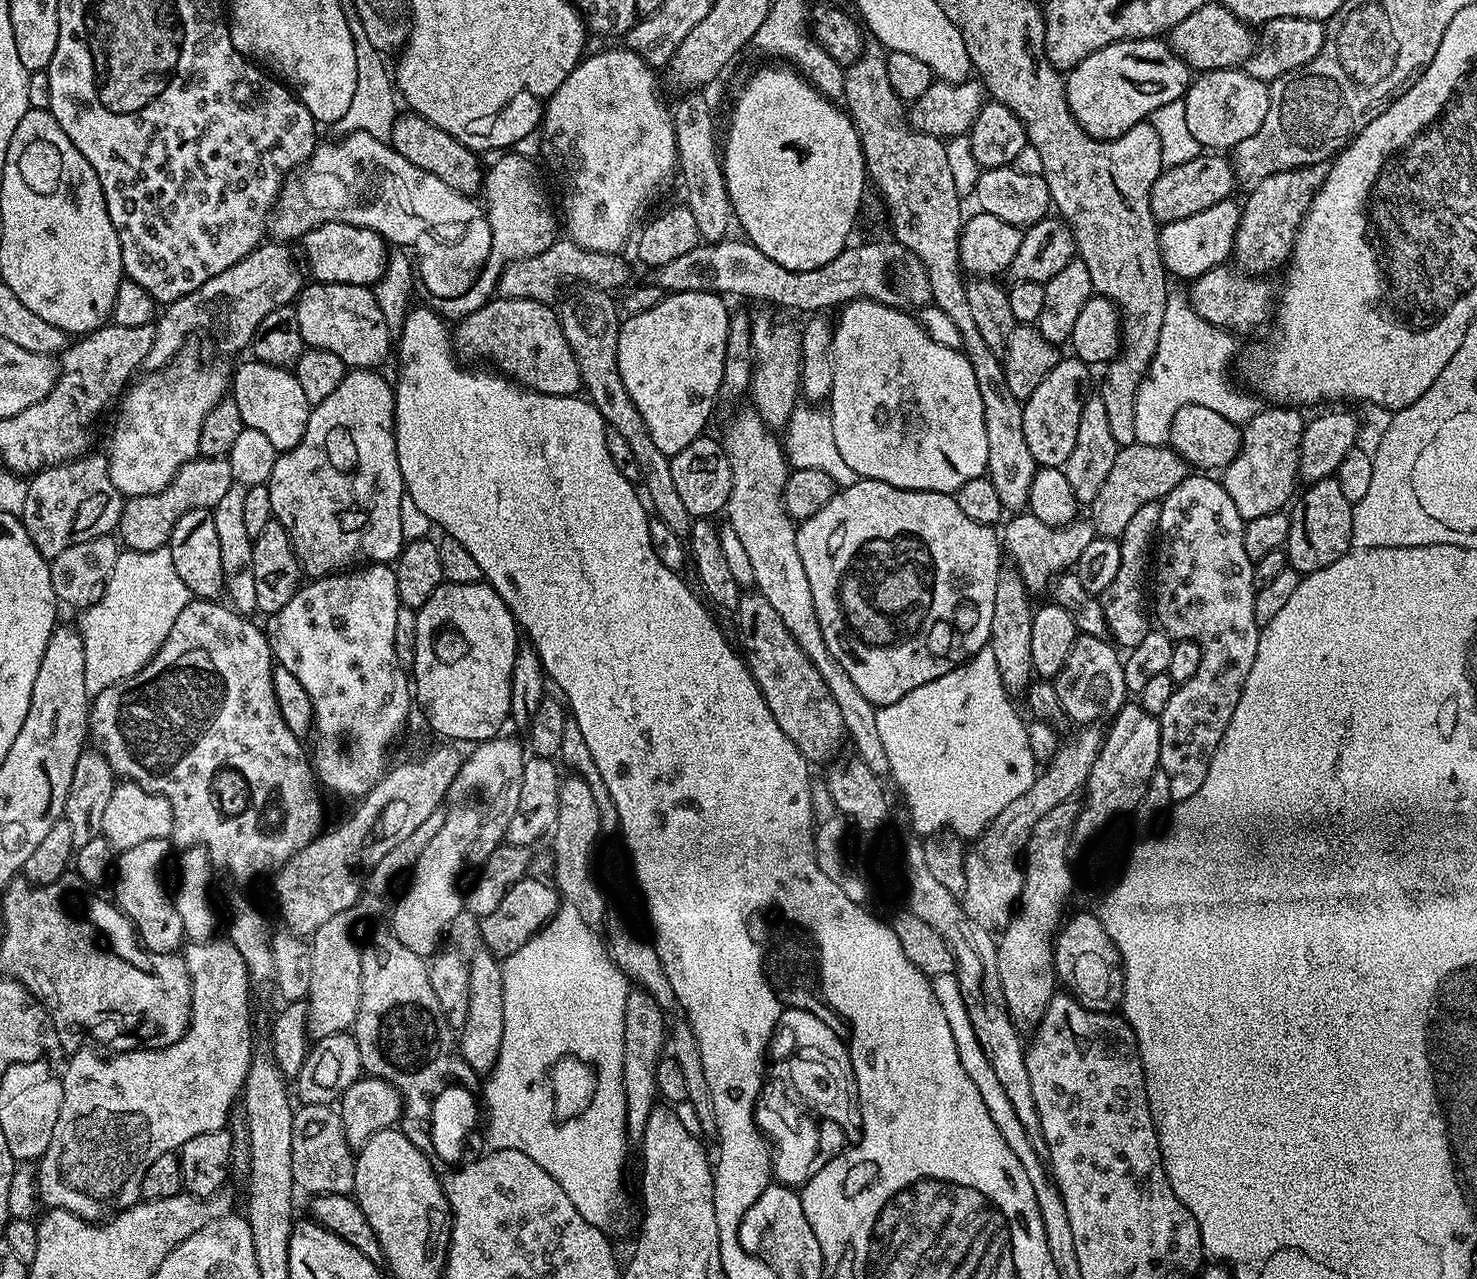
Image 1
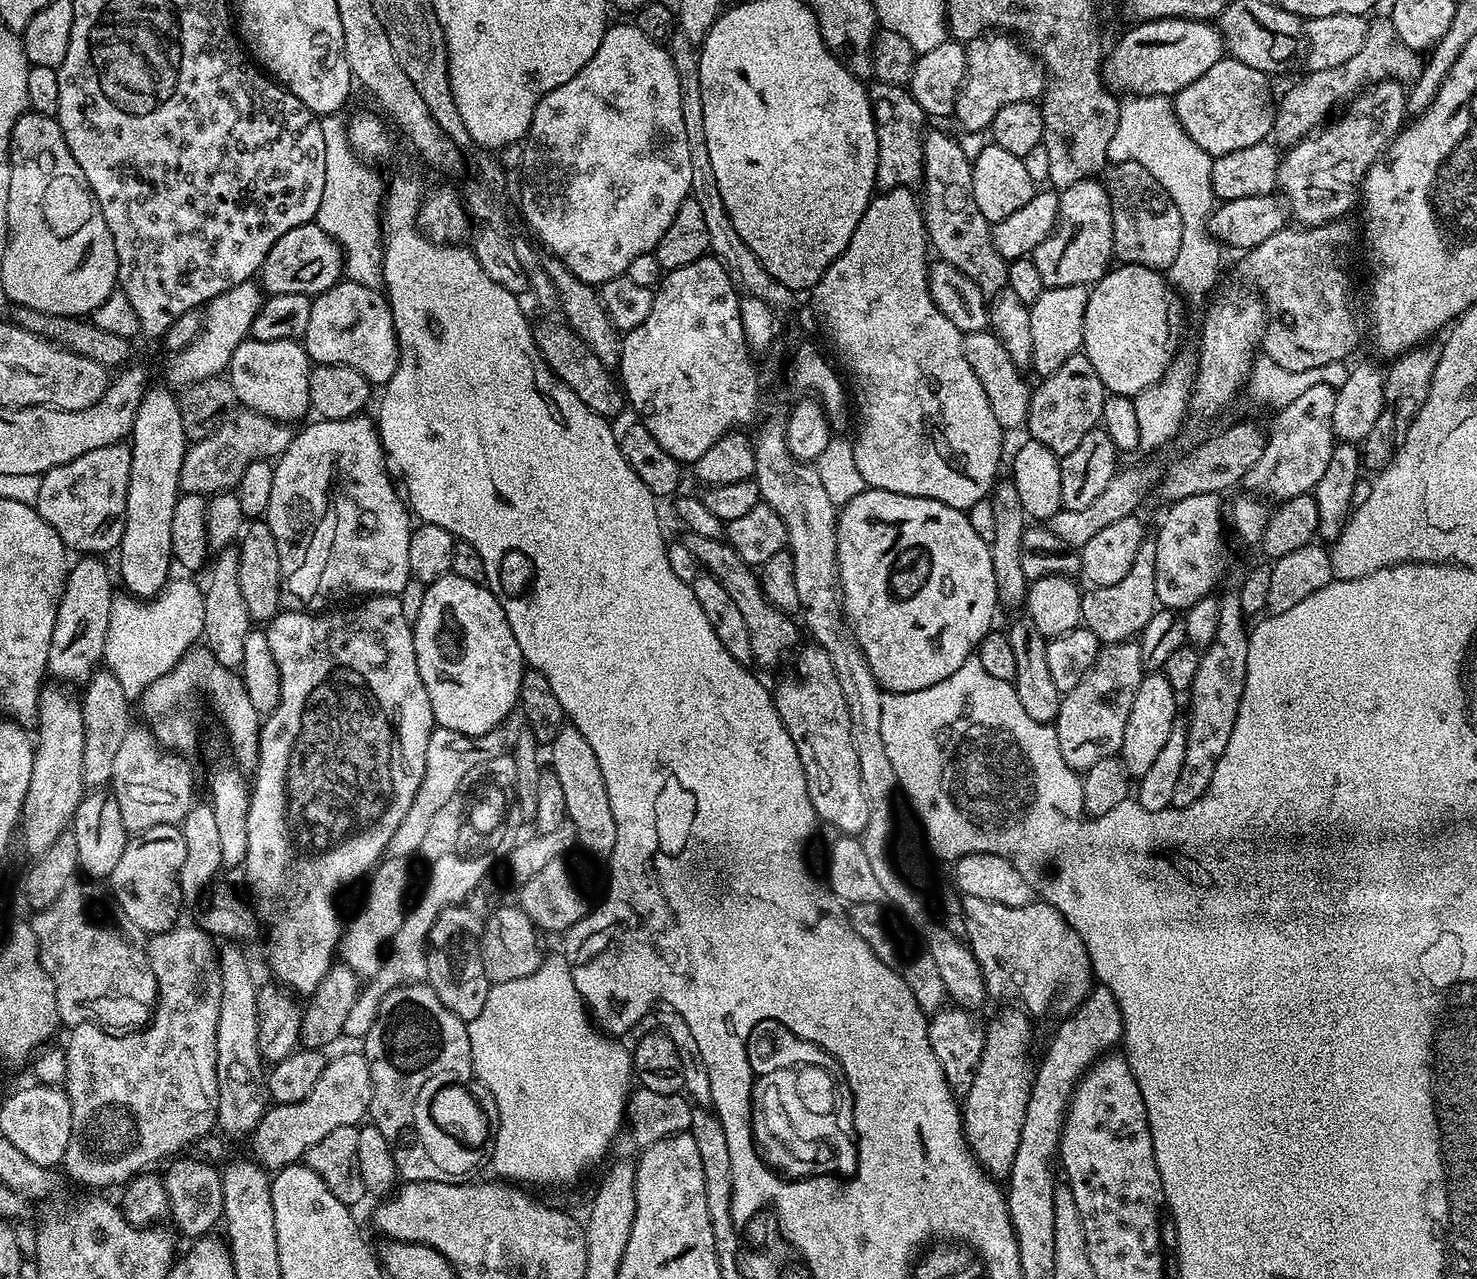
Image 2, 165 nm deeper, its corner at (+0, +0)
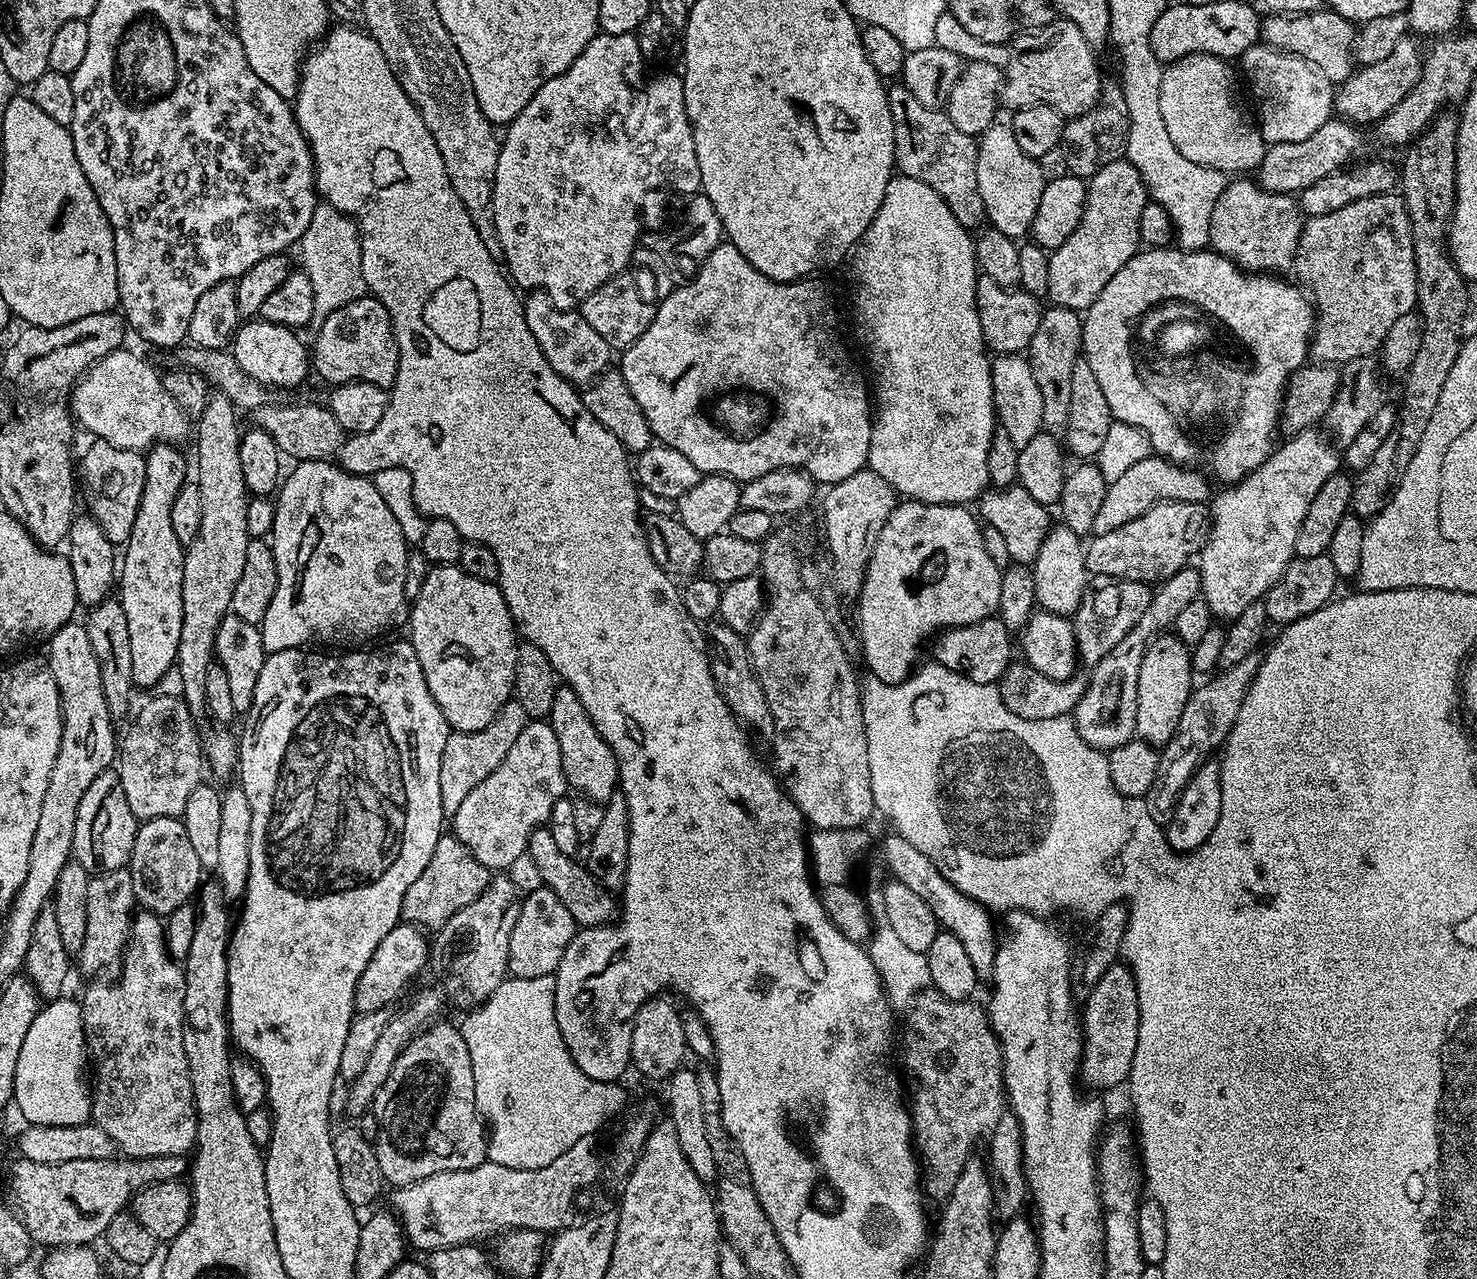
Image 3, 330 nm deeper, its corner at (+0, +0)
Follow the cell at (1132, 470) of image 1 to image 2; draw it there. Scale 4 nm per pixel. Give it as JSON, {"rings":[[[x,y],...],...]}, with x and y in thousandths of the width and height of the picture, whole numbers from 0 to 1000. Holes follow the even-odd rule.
{"rings":[[[844,328],[831,334],[829,338],[819,342],[816,347],[810,349],[798,359],[784,375],[784,385],[788,392],[806,389],[808,386],[829,386],[831,382],[842,376],[854,357],[856,350],[857,339],[848,330]]]}

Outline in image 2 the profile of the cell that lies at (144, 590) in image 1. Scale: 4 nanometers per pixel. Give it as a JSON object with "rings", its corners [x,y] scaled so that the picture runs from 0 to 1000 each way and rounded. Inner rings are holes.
{"rings":[[[114,453],[114,456],[106,466],[100,469],[89,464],[77,465],[74,474],[74,489],[72,493],[72,505],[70,506],[70,518],[72,525],[77,527],[80,533],[83,533],[83,539],[88,546],[94,545],[107,530],[114,525],[128,507],[131,506],[138,496],[138,464],[136,457],[130,453]]]}

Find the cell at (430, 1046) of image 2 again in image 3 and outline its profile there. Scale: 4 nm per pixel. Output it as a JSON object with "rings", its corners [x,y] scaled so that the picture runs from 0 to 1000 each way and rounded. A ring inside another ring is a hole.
{"rings":[[[295,799],[289,805],[284,807],[280,812],[272,821],[272,824],[267,830],[267,837],[263,841],[263,845],[256,852],[255,860],[252,863],[251,869],[256,877],[256,887],[253,892],[256,912],[261,923],[269,929],[274,929],[276,926],[286,924],[286,921],[291,921],[291,918],[302,918],[307,915],[318,915],[321,912],[328,909],[330,903],[330,892],[329,891],[329,879],[324,872],[322,868],[322,859],[321,858],[321,833],[318,827],[318,821],[316,821],[316,812],[311,803],[306,801],[298,801]]]}

